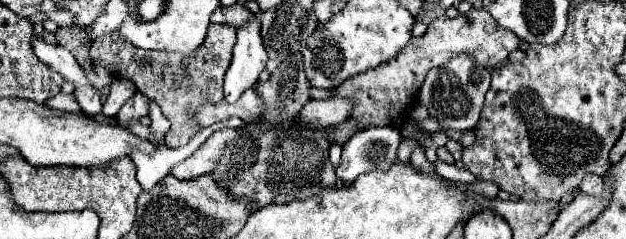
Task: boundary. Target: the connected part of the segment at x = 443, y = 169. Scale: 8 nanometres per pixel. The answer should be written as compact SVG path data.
M438 160L434 166L436 166L436 172L438 172L442 178L450 180L450 182L468 182L468 184L472 184L472 182L478 182L478 180L480 180L480 178L474 176L472 172L468 172L468 170L464 170L464 168L450 166L450 164L444 164L444 162L440 162L440 160Z

